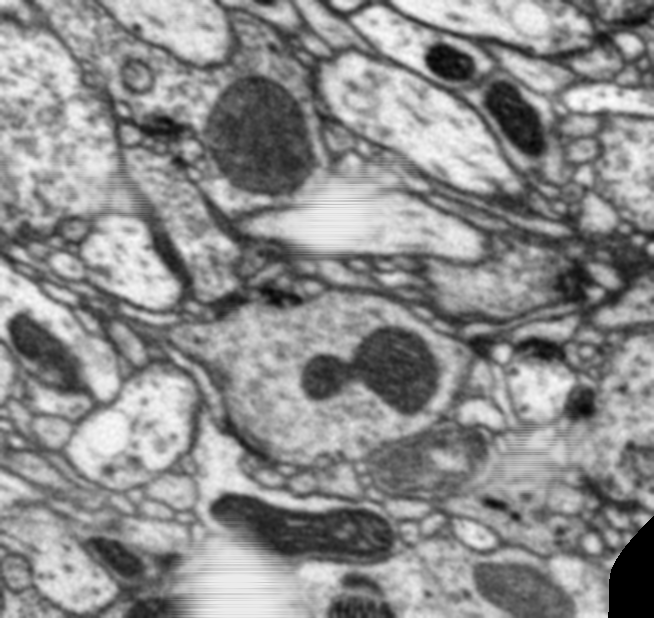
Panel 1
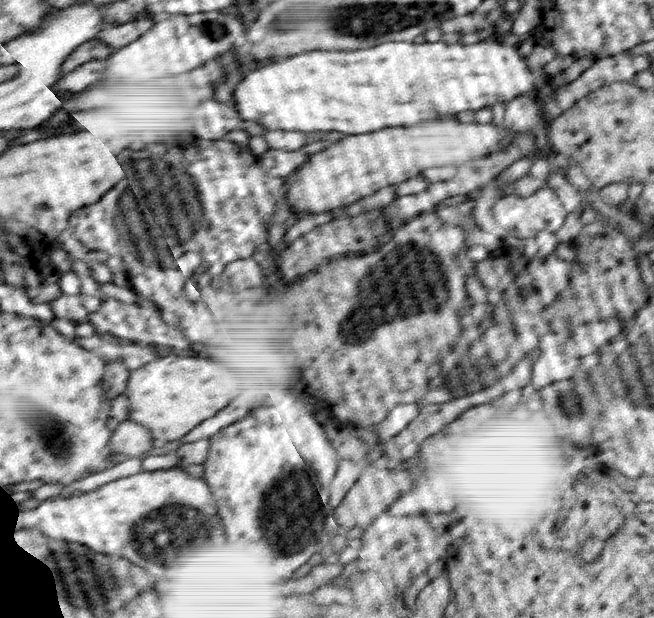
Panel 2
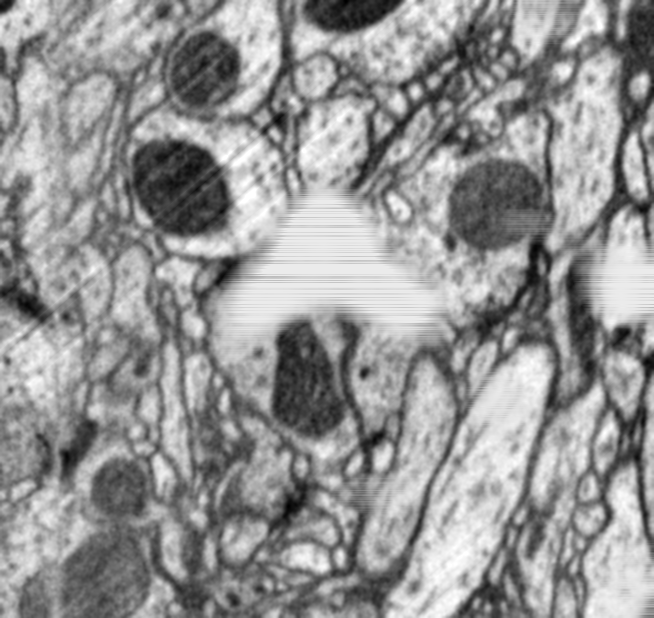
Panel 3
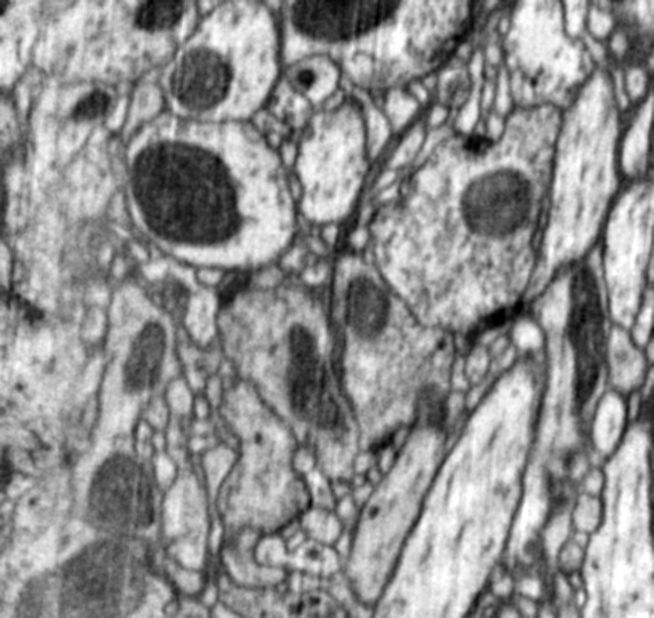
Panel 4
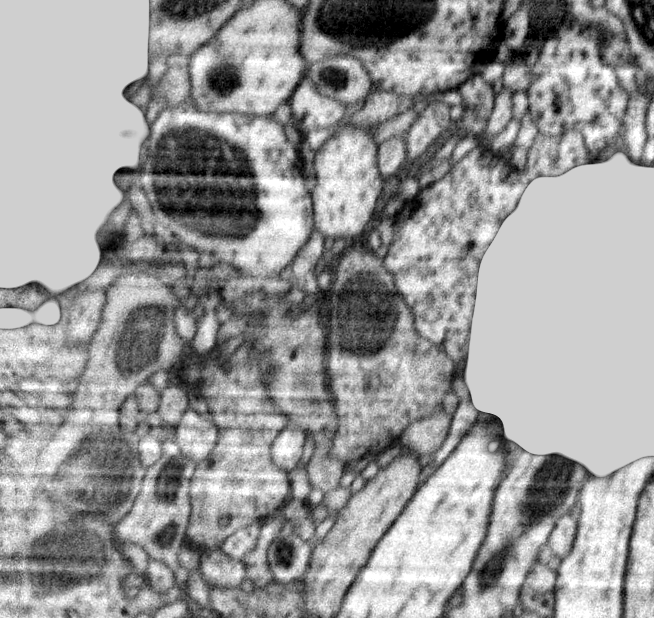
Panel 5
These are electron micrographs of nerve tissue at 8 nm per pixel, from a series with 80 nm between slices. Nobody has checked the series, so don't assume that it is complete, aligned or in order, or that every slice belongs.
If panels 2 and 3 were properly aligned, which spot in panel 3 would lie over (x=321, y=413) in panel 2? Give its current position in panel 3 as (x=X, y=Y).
(x=226, y=257)

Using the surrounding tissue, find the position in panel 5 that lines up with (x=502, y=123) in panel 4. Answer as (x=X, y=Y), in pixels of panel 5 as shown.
(x=524, y=146)

